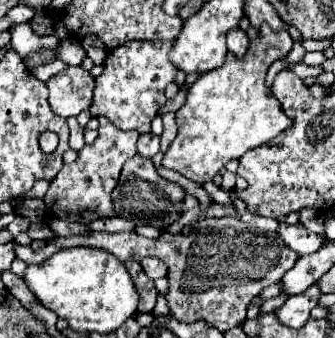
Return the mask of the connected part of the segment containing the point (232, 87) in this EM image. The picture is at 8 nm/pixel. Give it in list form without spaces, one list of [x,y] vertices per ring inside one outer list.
[[[264,25],[260,29],[260,37],[252,41],[250,53],[246,53],[244,61],[236,61],[228,53],[222,67],[202,73],[190,87],[186,103],[176,113],[178,135],[168,147],[162,165],[196,183],[212,181],[228,161],[240,159],[246,151],[272,141],[276,135],[288,129],[292,119],[284,115],[278,99],[266,93],[264,77],[268,67],[276,59],[288,55],[290,49],[292,37],[286,29],[272,31]]]

